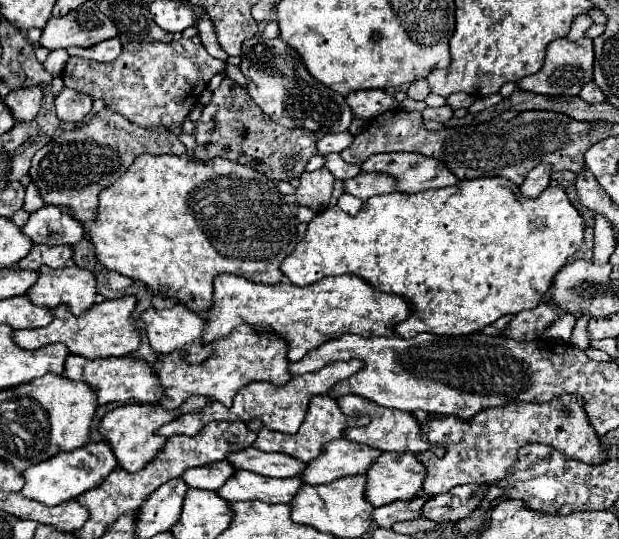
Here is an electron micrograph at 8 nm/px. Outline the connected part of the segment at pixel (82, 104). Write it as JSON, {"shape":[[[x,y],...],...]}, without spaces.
{"shape":[[[64,88],[56,100],[56,114],[62,122],[82,122],[92,110],[92,98],[88,94]]]}

